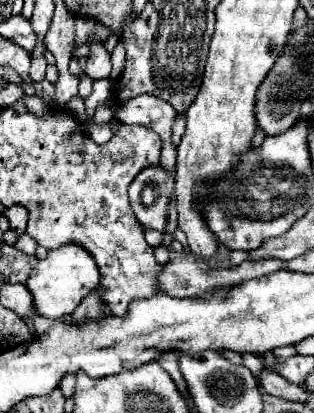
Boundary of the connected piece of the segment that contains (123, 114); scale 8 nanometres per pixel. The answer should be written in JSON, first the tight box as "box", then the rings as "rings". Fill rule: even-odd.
{"box":[111,95,176,171],"rings":[[[138,95],[126,103],[111,103],[114,117],[124,125],[144,125],[156,131],[162,139],[162,169],[174,171],[176,167],[176,145],[172,145],[172,125],[176,121],[176,111],[166,101],[154,95]]]}

